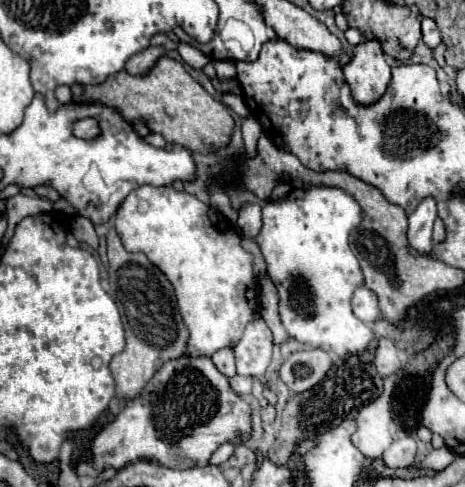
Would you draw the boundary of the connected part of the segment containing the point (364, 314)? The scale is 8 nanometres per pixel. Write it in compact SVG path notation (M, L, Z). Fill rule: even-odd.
M360 286L354 296L352 296L352 308L354 308L354 314L366 322L366 324L374 324L376 320L380 320L380 308L378 308L378 298L372 290Z

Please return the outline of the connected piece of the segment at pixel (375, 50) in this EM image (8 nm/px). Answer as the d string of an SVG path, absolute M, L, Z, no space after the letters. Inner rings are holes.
M366 40L352 50L352 62L344 66L344 80L358 104L374 104L384 96L392 72L378 40Z

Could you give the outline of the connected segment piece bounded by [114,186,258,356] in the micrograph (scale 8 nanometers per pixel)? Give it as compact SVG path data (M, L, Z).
M140 186L130 192L116 212L114 224L124 248L130 252L144 252L174 286L180 314L190 330L188 356L212 356L216 350L236 346L250 320L258 314L256 278L252 272L252 254L240 246L240 234L226 224L218 214L198 198L178 192L172 186Z

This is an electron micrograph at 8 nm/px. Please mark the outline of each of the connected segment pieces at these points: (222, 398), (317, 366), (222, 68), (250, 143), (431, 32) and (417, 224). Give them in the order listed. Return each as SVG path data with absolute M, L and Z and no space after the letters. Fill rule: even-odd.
M184 356L166 362L146 384L140 396L128 400L126 408L116 416L116 420L102 428L102 432L92 442L92 466L98 470L110 466L118 470L138 458L154 458L166 468L206 466L220 444L234 442L234 434L244 438L246 432L250 432L250 406L232 392L228 378L212 364L210 358Z
M312 348L290 354L280 368L280 378L292 392L304 392L316 386L332 366L332 358L326 350Z
M213 60L216 77L220 80L229 80L236 77L236 66L232 60Z
M252 116L242 122L242 136L244 136L244 146L246 146L248 158L256 156L256 144L258 144L260 134L262 134L260 126L258 126L258 122Z
M428 16L422 18L422 40L428 44L428 48L436 48L440 44L440 30L436 22Z
M424 198L418 208L408 216L408 242L422 254L432 252L432 224L436 220L436 200Z

